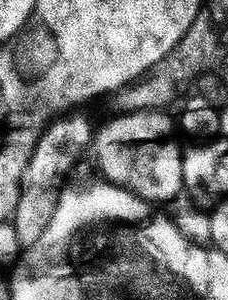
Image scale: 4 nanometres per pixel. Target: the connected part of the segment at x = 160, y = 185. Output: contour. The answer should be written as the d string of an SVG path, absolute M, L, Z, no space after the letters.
M141 109L139 113L128 113L119 116L118 121L111 125L99 128L95 132L92 142L92 154L98 160L98 169L101 176L109 181L111 185L123 185L125 189L130 189L144 200L157 203L157 201L173 202L178 192L182 193L184 186L184 167L182 166L183 146L178 146L178 141L174 138L173 129L176 125L170 122L169 112L161 109Z

